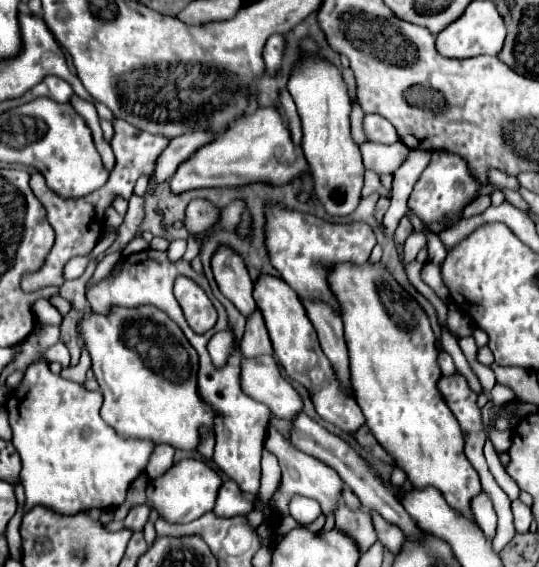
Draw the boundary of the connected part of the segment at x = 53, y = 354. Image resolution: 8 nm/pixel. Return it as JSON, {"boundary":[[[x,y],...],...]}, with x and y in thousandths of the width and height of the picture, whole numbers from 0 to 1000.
{"boundary":[[[109,603],[109,607],[98,607],[95,614],[80,617],[72,635],[80,635],[80,638],[109,638],[121,649],[121,646],[128,646],[128,617],[121,614],[117,603]]]}

